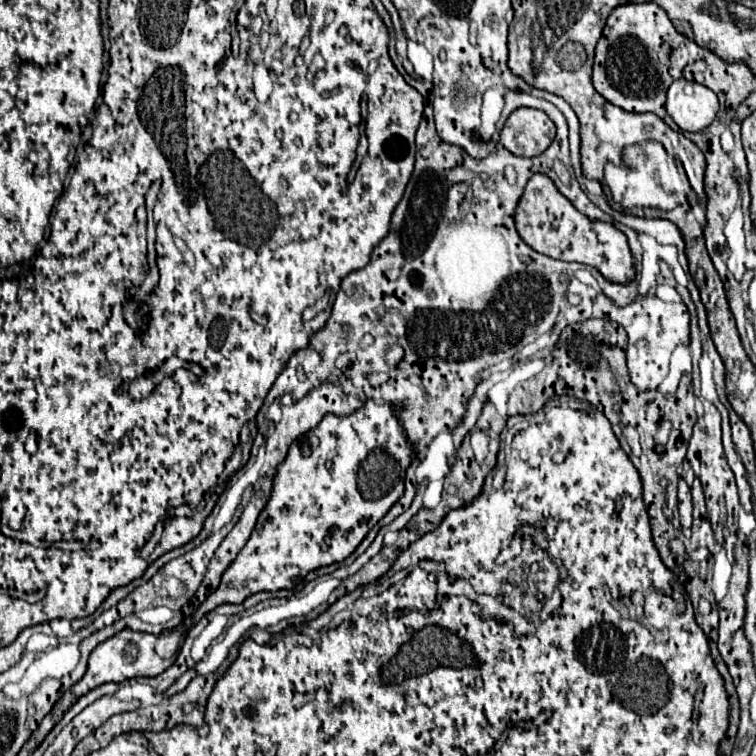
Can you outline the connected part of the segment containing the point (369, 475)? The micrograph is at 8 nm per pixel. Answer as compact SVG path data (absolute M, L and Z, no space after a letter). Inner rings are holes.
M367 399L361 409L347 417L327 413L313 433L321 443L309 457L303 457L299 447L291 447L285 461L277 467L271 499L261 511L251 539L223 573L223 603L243 603L259 591L291 589L295 579L303 579L309 571L347 559L403 495L405 471L411 463L411 443L393 405L379 405Z

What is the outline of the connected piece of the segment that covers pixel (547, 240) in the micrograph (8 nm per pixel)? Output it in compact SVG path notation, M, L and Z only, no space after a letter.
M537 173L529 179L525 193L517 205L515 223L521 239L543 255L591 265L611 283L625 285L635 279L635 263L631 259L627 237L613 223L593 221L577 211L573 203L557 191L555 183L547 175Z

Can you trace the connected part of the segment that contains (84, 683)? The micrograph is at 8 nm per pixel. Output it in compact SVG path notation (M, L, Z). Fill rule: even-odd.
M121 629L117 635L113 635L111 639L99 643L93 653L89 655L87 661L87 671L83 675L83 679L79 683L75 683L65 695L63 699L59 699L57 705L71 705L75 703L81 695L85 695L87 691L99 687L101 683L119 683L123 679L133 679L133 677L155 677L159 673L163 673L167 669L167 661L161 659L155 653L155 635L151 633L137 633L131 629Z

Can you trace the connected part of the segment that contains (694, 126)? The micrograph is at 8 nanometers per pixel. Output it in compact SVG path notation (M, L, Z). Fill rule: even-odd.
M677 79L667 91L667 113L681 131L699 133L711 125L720 109L717 95L695 81Z

